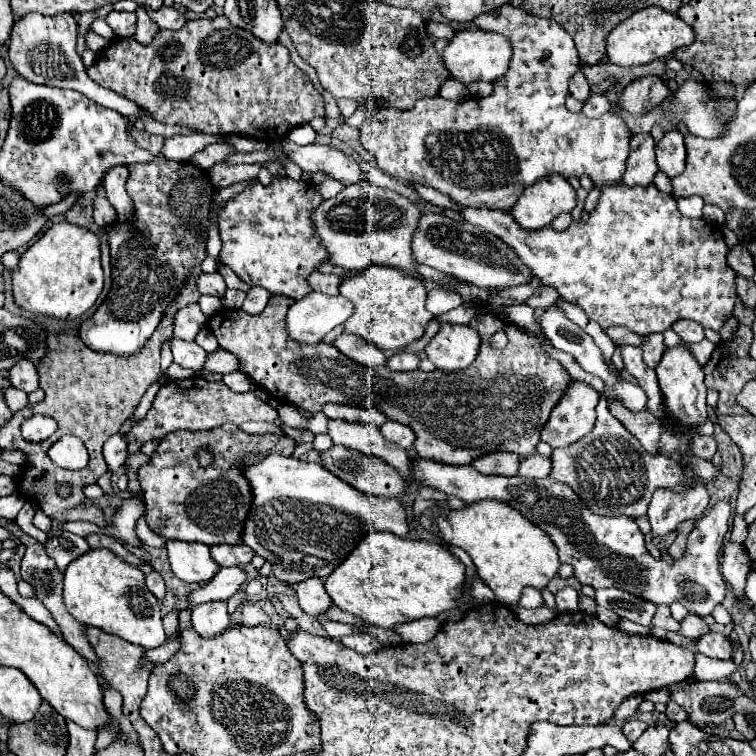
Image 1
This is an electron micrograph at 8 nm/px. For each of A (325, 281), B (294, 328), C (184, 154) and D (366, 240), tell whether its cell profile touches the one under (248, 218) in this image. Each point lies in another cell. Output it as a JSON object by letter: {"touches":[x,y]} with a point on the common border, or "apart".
{"A":{"touches":[308,281]},"B":{"touches":[304,296]},"C":"apart","D":{"touches":[317,232]}}

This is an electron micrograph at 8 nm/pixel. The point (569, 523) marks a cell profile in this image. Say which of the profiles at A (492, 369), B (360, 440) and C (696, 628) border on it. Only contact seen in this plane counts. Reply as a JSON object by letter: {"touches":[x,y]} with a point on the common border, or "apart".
{"A":{"touches":[440,462]},"B":{"touches":[412,467]},"C":{"touches":[695,614]}}

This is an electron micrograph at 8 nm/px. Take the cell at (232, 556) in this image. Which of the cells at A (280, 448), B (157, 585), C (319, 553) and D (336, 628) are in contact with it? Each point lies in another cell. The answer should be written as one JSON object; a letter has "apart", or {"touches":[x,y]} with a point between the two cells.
{"A":{"touches":[226,544]},"B":"apart","C":{"touches":[249,547]},"D":"apart"}

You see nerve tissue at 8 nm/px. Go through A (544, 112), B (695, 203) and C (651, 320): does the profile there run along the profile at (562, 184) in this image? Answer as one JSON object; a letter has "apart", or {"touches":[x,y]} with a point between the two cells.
{"A":{"touches":[535,183]},"B":"apart","C":{"touches":[522,226]}}

